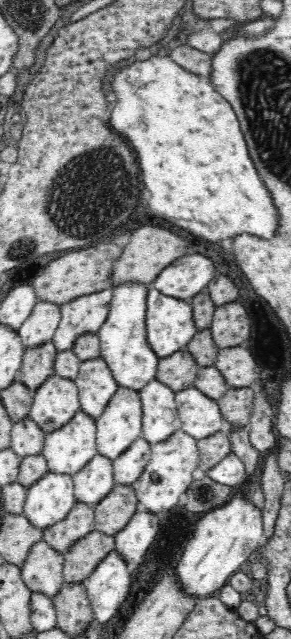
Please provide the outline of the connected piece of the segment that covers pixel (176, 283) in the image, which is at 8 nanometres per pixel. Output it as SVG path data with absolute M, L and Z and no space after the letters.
M188 253L170 265L151 287L162 296L188 301L206 290L215 275L214 264L208 257Z

